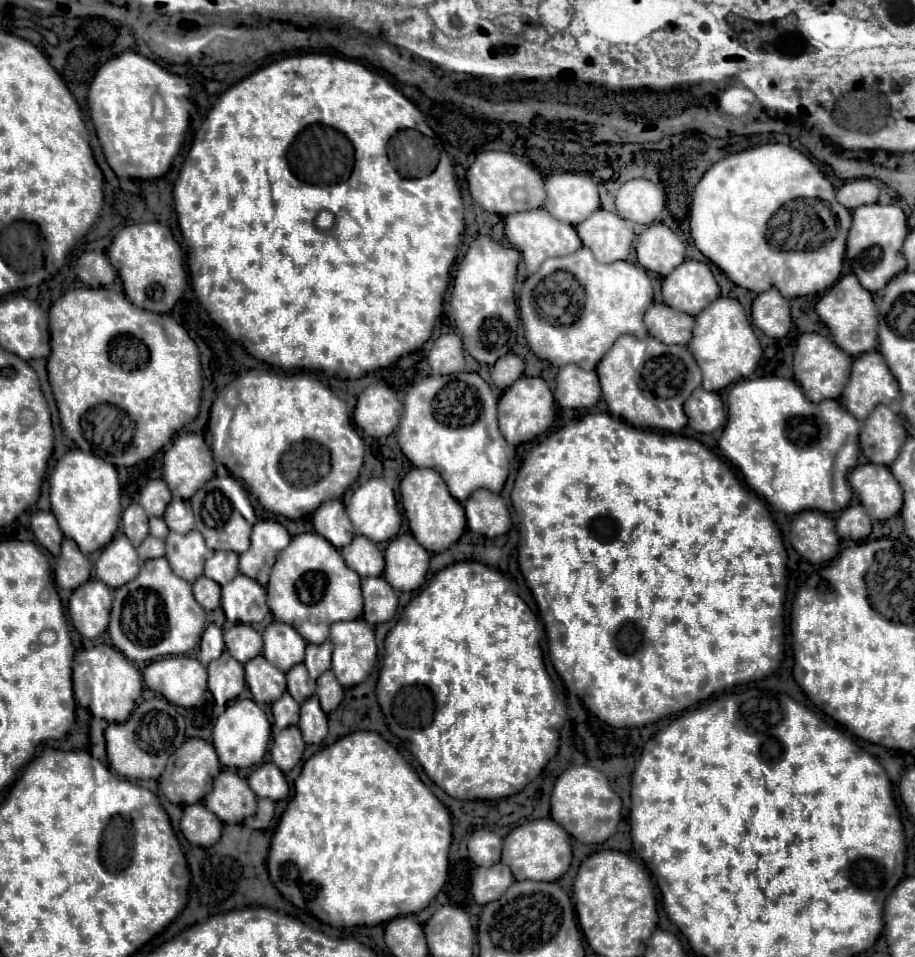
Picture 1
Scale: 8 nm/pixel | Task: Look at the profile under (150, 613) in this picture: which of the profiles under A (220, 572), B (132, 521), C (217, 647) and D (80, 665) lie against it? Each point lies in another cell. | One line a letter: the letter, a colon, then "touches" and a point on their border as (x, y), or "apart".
A: apart
B: apart
C: touches (200, 639)
D: touches (123, 654)

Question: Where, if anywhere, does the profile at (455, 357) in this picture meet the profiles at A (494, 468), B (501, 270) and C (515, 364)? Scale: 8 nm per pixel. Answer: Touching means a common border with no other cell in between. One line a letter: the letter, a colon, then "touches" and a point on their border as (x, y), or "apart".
A: touches (447, 375)
B: touches (462, 342)
C: apart

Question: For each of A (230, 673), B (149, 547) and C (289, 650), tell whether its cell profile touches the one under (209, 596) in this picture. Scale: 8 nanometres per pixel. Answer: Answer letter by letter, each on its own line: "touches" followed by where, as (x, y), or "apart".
A: apart
B: apart
C: apart

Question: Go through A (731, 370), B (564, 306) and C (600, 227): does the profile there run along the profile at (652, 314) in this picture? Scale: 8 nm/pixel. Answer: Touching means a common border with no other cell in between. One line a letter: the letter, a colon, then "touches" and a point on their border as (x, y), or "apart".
A: touches (692, 331)
B: touches (644, 313)
C: apart

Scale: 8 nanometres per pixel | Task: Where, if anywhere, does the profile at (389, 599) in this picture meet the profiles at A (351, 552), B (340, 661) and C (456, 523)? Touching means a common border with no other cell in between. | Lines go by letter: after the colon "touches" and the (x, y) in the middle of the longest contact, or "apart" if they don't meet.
A: touches (372, 576)
B: touches (367, 621)
C: apart

